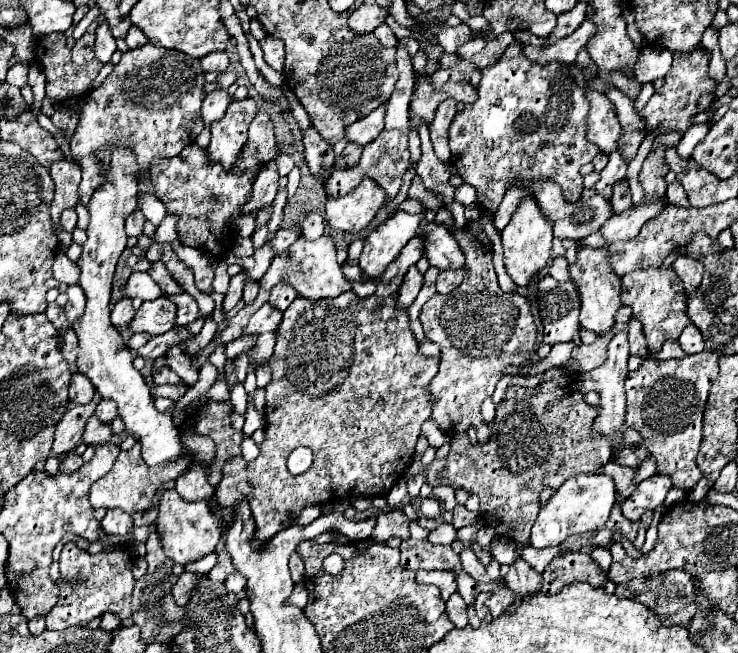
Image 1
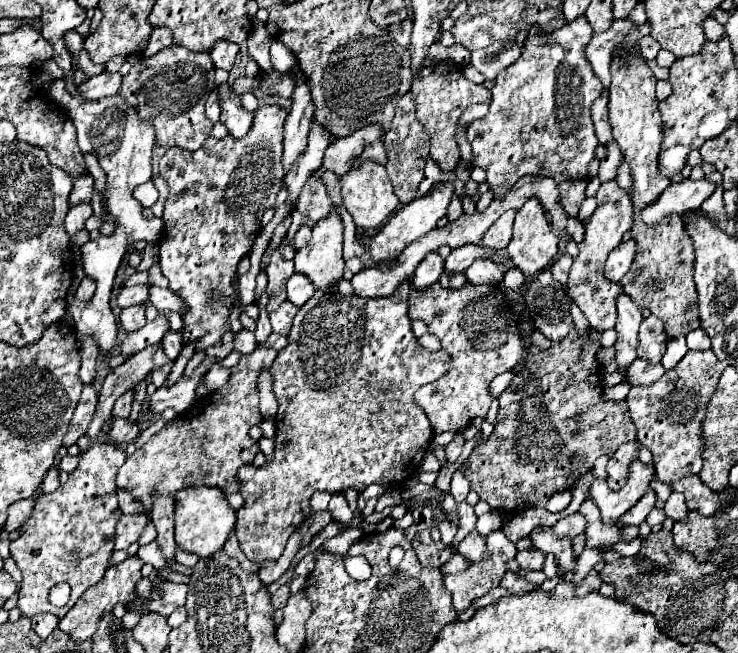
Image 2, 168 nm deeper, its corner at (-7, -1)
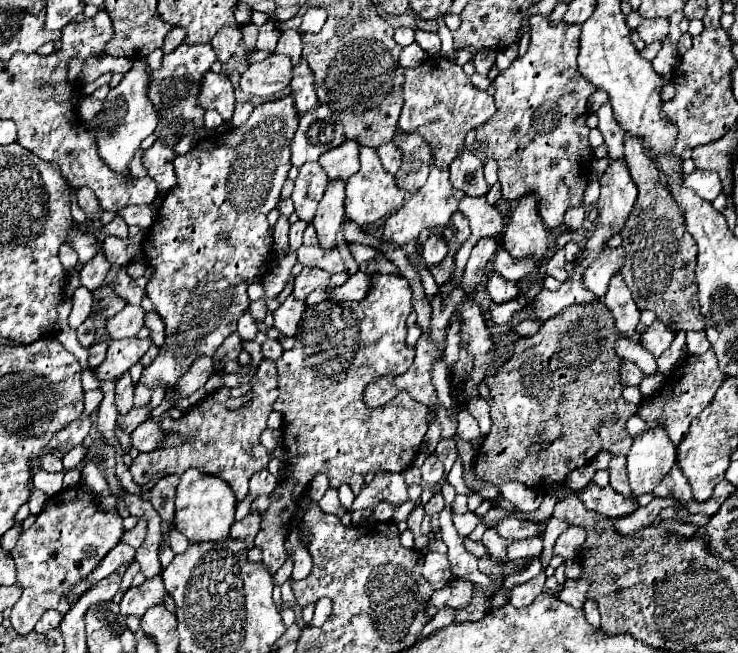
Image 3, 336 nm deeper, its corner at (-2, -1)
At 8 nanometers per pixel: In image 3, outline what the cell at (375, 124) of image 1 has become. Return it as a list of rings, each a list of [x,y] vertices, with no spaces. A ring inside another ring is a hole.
[[[346,139],[342,145],[336,149],[330,149],[320,155],[318,163],[326,171],[330,181],[346,181],[346,177],[358,173],[360,163],[358,163],[358,153],[360,153],[360,141]]]

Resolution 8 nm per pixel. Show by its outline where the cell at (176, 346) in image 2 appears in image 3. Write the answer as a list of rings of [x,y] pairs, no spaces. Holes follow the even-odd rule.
[[[148,313],[146,315],[146,327],[150,329],[150,337],[152,337],[152,343],[156,347],[160,347],[164,343],[164,337],[166,337],[166,325],[164,321],[158,317],[158,313]]]

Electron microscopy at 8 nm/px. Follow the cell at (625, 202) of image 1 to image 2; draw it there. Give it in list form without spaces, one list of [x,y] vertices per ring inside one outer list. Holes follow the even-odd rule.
[[[623,161],[623,163],[619,165],[619,171],[617,171],[617,179],[615,179],[615,181],[619,183],[621,189],[625,189],[625,191],[631,193],[631,175],[629,175],[629,165],[627,165],[627,161]]]

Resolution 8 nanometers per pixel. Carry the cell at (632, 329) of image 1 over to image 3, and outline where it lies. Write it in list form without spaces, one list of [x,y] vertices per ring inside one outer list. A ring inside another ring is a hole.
[[[654,321],[650,327],[646,327],[642,333],[640,333],[640,345],[644,349],[648,349],[654,357],[660,357],[672,343],[674,339],[674,331],[668,329],[666,325],[662,325],[662,321]]]

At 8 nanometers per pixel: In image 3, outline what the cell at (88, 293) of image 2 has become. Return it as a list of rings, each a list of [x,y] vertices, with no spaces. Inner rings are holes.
[[[98,253],[90,263],[86,263],[82,267],[82,271],[80,271],[80,285],[90,289],[90,291],[98,289],[102,285],[102,281],[104,281],[108,269],[110,269],[110,263],[106,261],[104,253]]]

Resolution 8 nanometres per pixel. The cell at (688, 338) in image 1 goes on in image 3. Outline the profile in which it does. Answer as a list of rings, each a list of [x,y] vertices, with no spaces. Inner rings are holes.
[[[688,331],[686,333],[686,347],[690,355],[702,355],[704,351],[710,349],[710,343],[706,339],[704,331]]]

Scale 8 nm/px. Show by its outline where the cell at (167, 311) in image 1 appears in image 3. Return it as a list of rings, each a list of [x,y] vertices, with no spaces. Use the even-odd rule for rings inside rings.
[[[130,337],[130,339],[112,341],[108,345],[106,361],[98,367],[98,379],[114,381],[118,375],[128,371],[134,363],[138,363],[150,345],[152,345],[150,337],[144,337],[144,339]]]

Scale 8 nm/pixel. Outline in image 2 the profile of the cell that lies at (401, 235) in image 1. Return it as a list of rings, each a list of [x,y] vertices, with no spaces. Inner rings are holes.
[[[437,183],[433,191],[429,191],[427,195],[423,195],[423,197],[419,197],[419,199],[413,199],[409,205],[401,207],[401,209],[389,219],[389,223],[371,239],[371,245],[369,245],[371,259],[373,259],[375,263],[395,261],[395,259],[401,255],[401,251],[405,249],[405,245],[413,243],[413,241],[419,239],[421,235],[425,235],[425,233],[429,233],[431,229],[435,229],[437,221],[447,215],[447,207],[449,207],[453,195],[455,195],[453,183]]]

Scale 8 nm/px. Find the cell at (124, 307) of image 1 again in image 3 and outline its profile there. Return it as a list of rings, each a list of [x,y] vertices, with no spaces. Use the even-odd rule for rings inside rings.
[[[126,305],[118,315],[106,321],[106,329],[112,339],[126,339],[138,335],[144,325],[144,309]]]

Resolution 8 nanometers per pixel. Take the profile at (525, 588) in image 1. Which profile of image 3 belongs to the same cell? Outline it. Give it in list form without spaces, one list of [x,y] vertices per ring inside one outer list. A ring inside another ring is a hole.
[[[542,537],[512,541],[508,545],[508,557],[510,559],[534,559],[540,555],[542,555]]]

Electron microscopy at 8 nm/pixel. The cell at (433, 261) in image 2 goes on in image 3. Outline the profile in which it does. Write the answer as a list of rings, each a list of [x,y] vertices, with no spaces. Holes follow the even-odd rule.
[[[432,233],[432,235],[426,239],[426,243],[424,243],[422,259],[424,259],[426,267],[434,267],[434,265],[438,265],[438,263],[446,257],[446,253],[448,253],[446,241],[444,241],[440,235]]]

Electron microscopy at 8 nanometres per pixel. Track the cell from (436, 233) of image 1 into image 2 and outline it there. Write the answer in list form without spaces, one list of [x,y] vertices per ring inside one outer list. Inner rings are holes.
[[[479,259],[469,269],[465,269],[465,277],[473,285],[499,285],[505,275],[503,275],[503,267],[495,265],[489,259]]]

